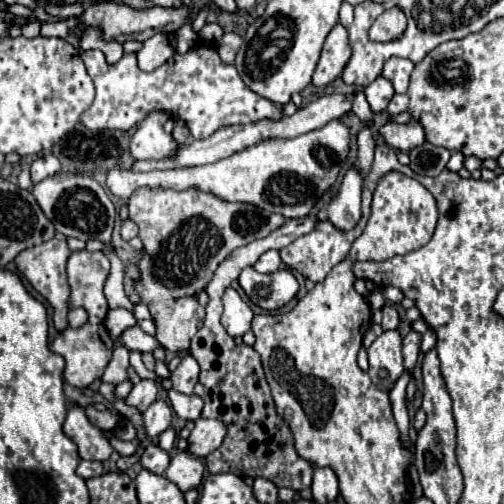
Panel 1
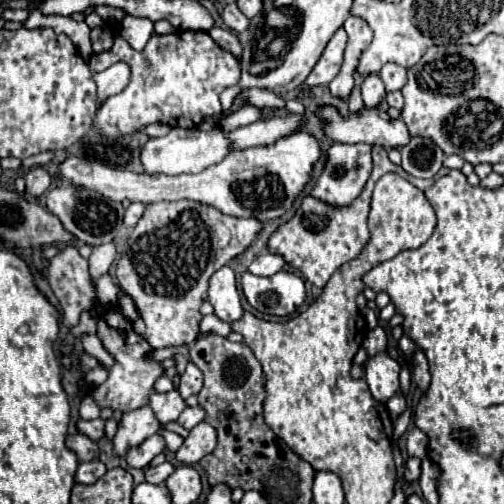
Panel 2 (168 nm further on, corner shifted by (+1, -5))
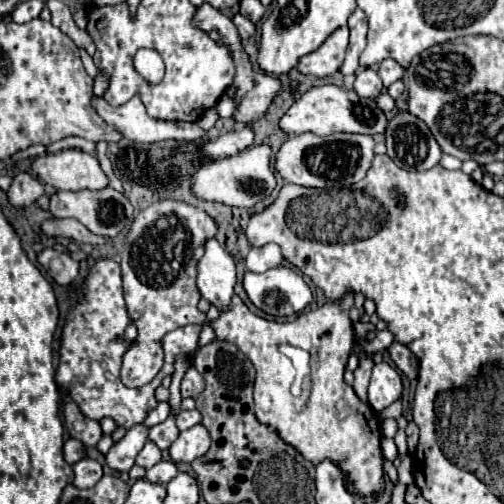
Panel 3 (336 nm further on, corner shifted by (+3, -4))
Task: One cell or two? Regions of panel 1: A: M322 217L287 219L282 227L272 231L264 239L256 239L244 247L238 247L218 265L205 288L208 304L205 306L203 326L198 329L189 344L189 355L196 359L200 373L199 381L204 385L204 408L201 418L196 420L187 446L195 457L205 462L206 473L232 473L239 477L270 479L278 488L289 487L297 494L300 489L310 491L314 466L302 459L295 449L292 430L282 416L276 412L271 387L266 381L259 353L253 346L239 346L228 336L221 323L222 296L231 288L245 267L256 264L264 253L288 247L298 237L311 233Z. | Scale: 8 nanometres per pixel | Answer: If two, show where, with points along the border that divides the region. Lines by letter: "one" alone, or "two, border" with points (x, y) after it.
A: two, border (201, 418), (218, 418), (226, 430), (226, 434), (219, 447), (204, 460)

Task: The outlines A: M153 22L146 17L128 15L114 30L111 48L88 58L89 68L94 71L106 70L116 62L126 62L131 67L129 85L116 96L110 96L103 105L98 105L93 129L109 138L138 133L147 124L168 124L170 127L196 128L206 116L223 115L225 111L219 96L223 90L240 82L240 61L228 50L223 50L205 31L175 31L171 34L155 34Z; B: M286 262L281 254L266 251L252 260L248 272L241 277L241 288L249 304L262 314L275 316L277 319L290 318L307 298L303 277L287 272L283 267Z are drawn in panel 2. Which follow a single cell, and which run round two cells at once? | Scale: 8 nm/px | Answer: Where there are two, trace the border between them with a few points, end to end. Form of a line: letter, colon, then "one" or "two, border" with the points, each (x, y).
A: two, border (118, 29), (120, 35), (134, 49), (138, 50), (144, 48), (153, 31)
B: two, border (283, 270), (280, 269), (267, 276), (256, 275), (248, 271)

